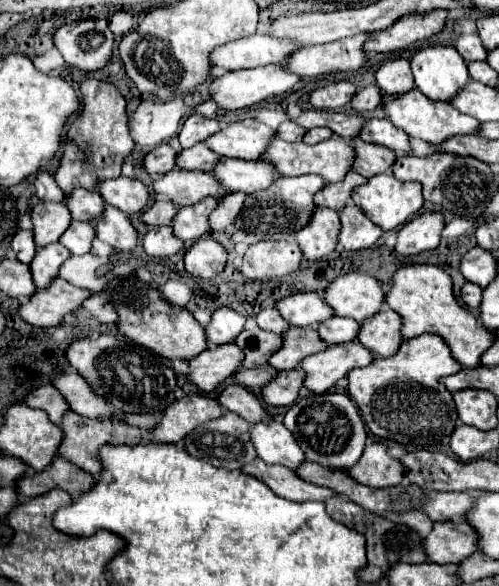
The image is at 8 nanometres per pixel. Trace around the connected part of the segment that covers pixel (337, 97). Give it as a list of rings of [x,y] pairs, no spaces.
[[[338,81],[338,83],[330,83],[322,89],[316,89],[310,95],[310,103],[314,109],[324,109],[324,111],[334,111],[340,109],[344,105],[350,103],[350,99],[356,95],[356,85],[352,85],[350,81]]]

